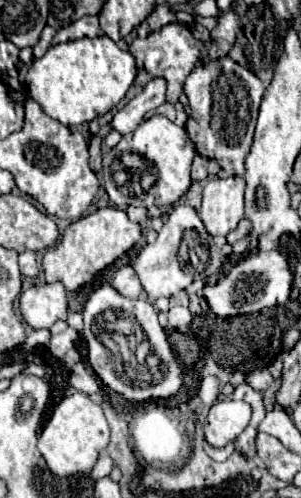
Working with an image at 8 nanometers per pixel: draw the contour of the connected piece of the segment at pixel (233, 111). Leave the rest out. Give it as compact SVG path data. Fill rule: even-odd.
M225 56L219 60L211 60L205 66L197 64L197 68L187 76L183 92L187 94L191 108L185 130L195 144L195 150L205 158L215 160L227 174L243 176L245 158L251 150L251 132L255 130L259 102L265 92L263 82L251 70Z

